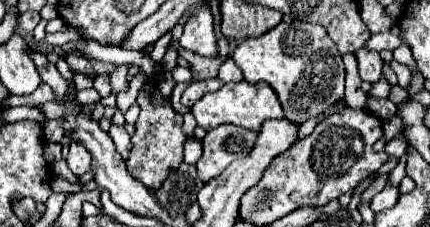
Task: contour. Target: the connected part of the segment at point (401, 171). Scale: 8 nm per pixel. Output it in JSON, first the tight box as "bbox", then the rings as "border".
{"bbox":[388,152,408,187],"border":[[[405,152],[405,154],[400,157],[399,162],[397,166],[391,171],[388,184],[392,184],[393,186],[398,187],[402,178],[404,178],[404,175],[406,173],[406,162],[408,158],[408,153]]]}

